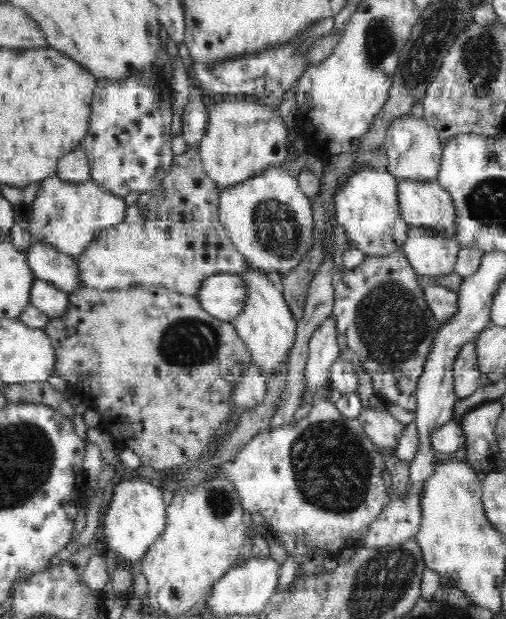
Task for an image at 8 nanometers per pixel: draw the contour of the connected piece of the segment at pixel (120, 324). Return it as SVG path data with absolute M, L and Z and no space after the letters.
M136 285L127 289L114 290L80 288L78 292L69 294L66 312L61 317L50 319L43 331L51 339L55 349L54 374L66 382L68 390L79 397L84 405L92 410L96 410L96 405L98 405L98 412L102 416L100 424L102 432L113 437L120 449L125 447L133 450L139 456L142 466L150 466L157 472L164 472L165 469L179 470L199 461L201 454L210 448L210 444L218 440L220 436L224 436L224 434L219 434L219 428L222 423L232 419L231 414L234 410L231 401L232 389L244 369L252 365L252 355L230 321L220 320L208 314L195 296L183 295L162 285Z

